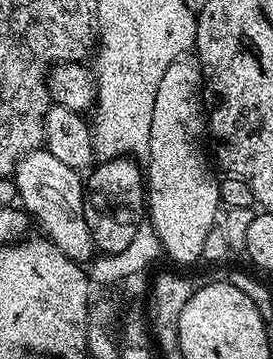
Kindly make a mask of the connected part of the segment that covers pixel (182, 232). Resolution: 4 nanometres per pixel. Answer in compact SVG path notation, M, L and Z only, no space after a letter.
M190 51L175 59L163 71L163 79L159 79L147 154L147 217L153 220L151 229L157 235L160 248L165 248L166 255L181 267L202 260L207 235L214 232L219 221L217 209L222 208L221 186L208 169L210 158L207 153L205 158L201 150L201 136L204 138L206 133L201 64L196 52Z

